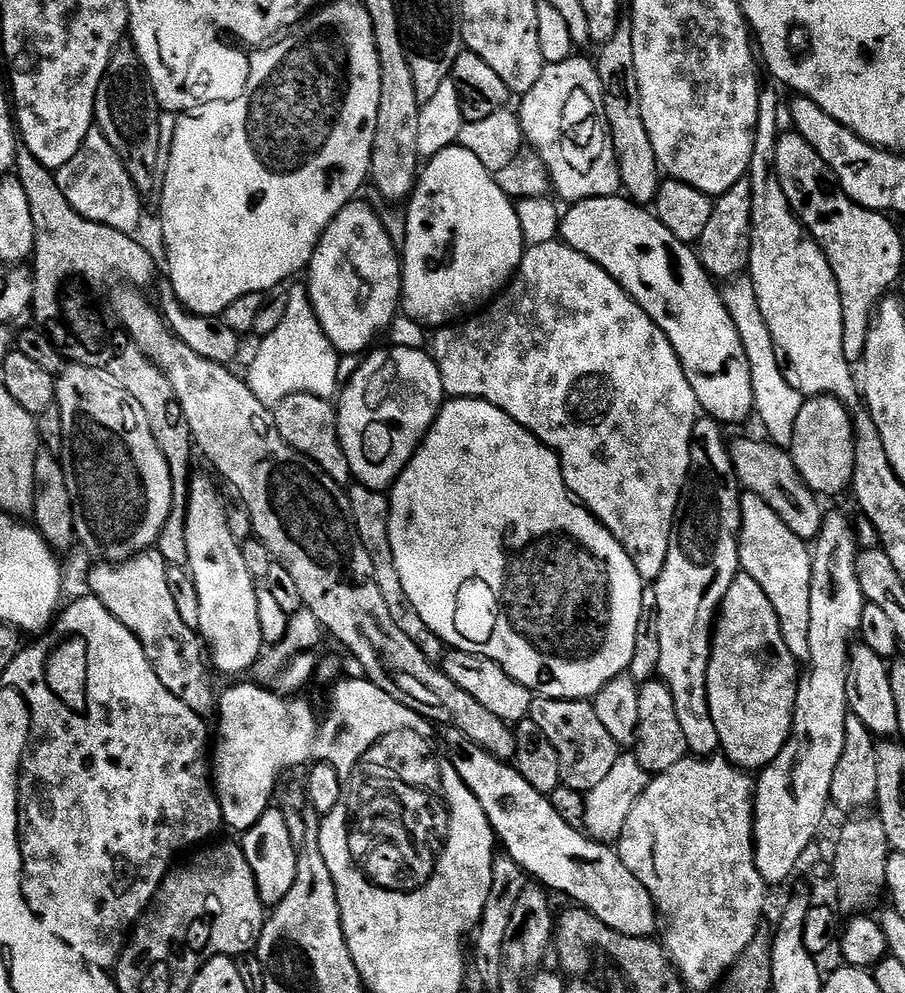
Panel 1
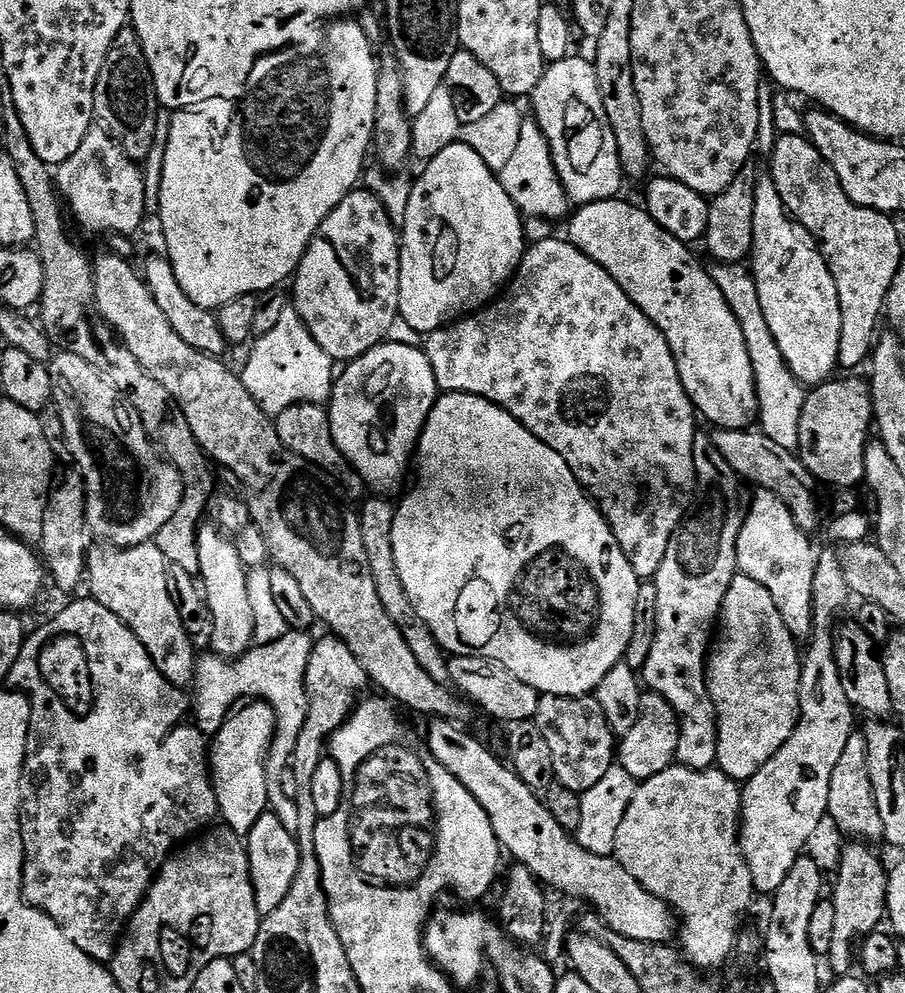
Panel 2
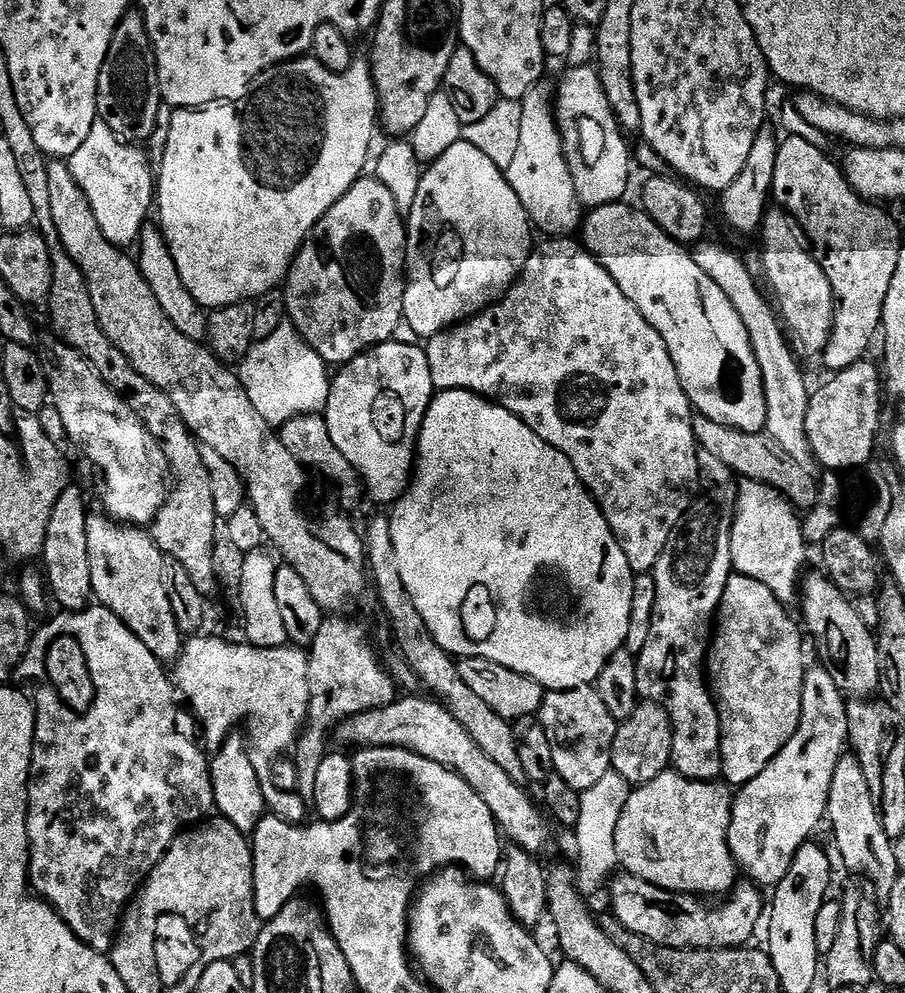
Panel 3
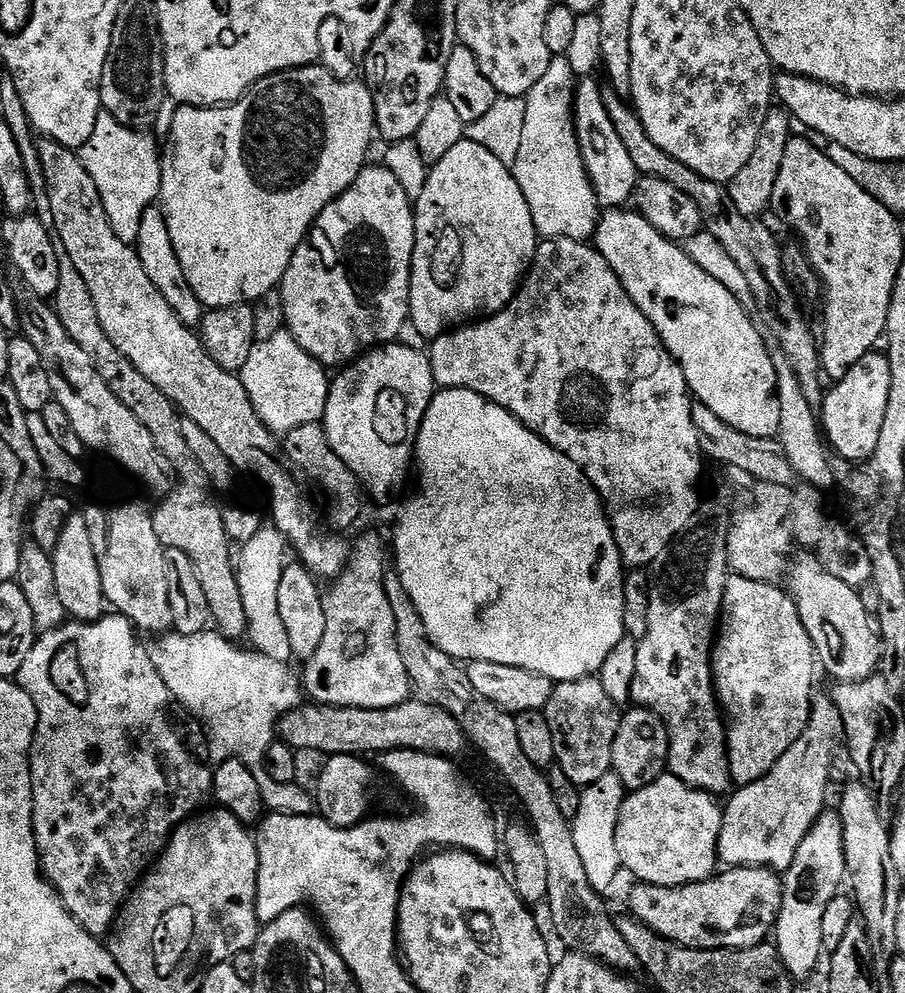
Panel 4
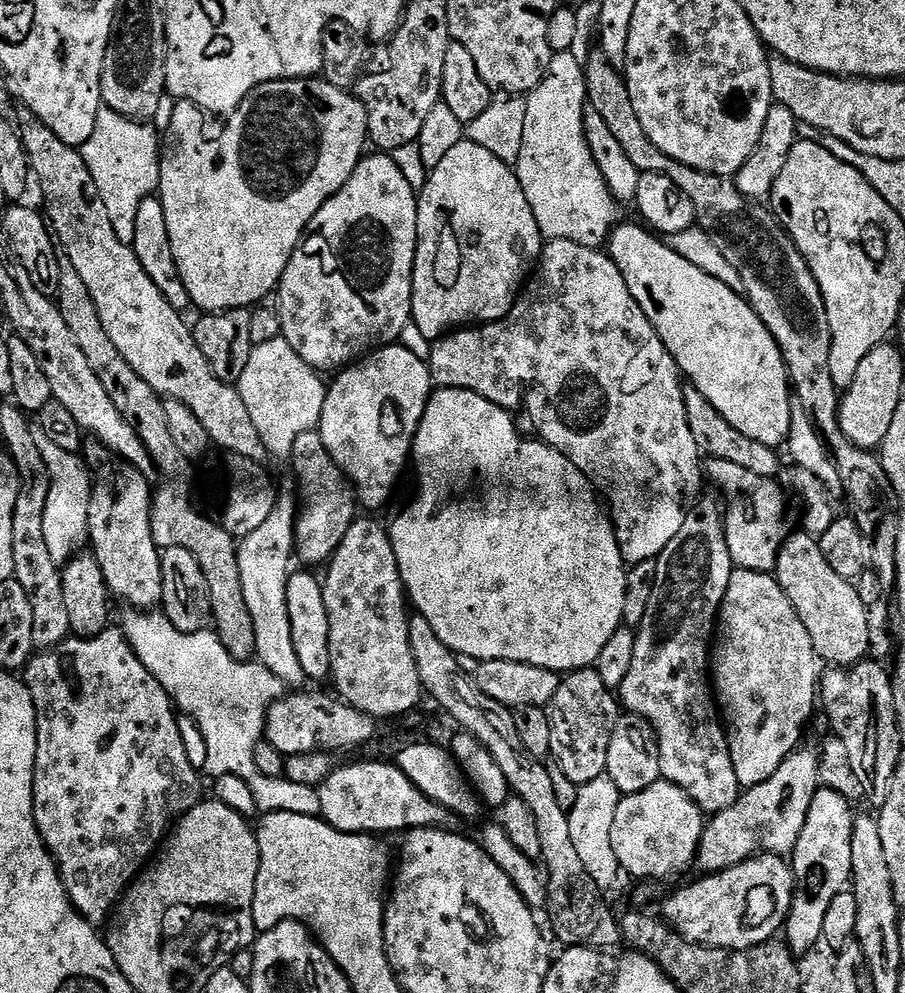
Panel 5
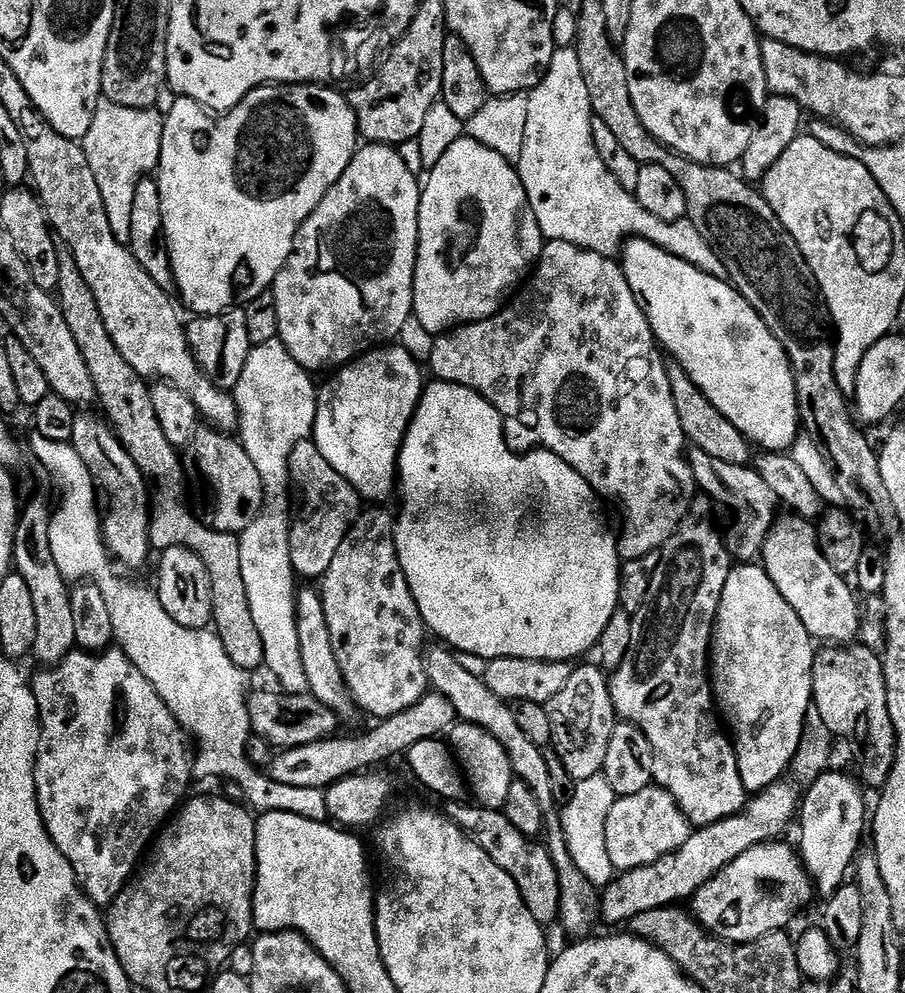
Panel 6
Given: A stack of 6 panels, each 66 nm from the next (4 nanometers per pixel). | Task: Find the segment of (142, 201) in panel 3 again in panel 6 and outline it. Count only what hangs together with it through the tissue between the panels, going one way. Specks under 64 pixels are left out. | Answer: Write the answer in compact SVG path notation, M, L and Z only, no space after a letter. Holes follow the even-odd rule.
M101 98L94 110L94 122L90 122L90 130L82 141L86 162L90 162L90 170L94 170L94 179L98 181L102 202L106 202L106 218L110 218L110 230L114 230L114 238L118 238L118 242L123 244L127 244L130 238L130 221L134 215L134 190L138 190L138 182L151 177L160 167L164 116L158 113L156 108L118 106L118 102Z

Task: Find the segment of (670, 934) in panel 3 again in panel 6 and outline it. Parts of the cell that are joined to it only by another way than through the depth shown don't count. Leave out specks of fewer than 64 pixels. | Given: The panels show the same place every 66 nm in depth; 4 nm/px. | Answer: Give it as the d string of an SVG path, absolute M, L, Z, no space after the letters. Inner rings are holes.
M769 842L746 850L746 854L734 858L734 862L730 862L717 876L710 878L706 886L699 888L690 901L690 911L707 932L717 936L719 940L745 944L771 932L787 929L789 927L787 924L811 902L812 896L814 897L812 877L805 870L799 851L793 845L791 848L784 843Z

